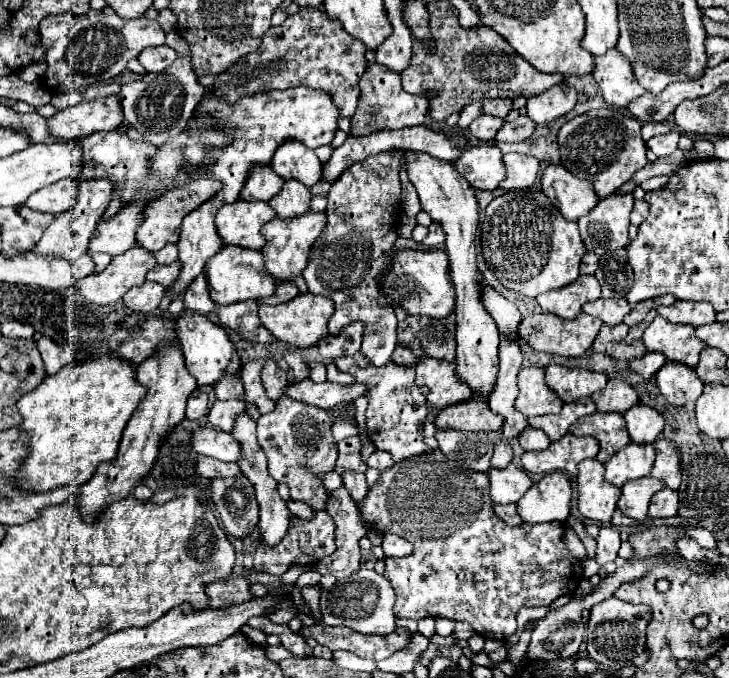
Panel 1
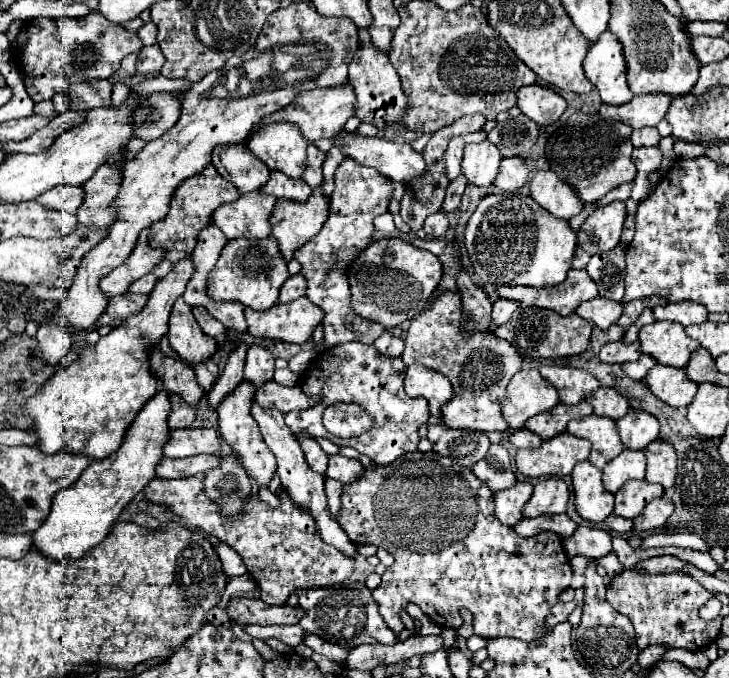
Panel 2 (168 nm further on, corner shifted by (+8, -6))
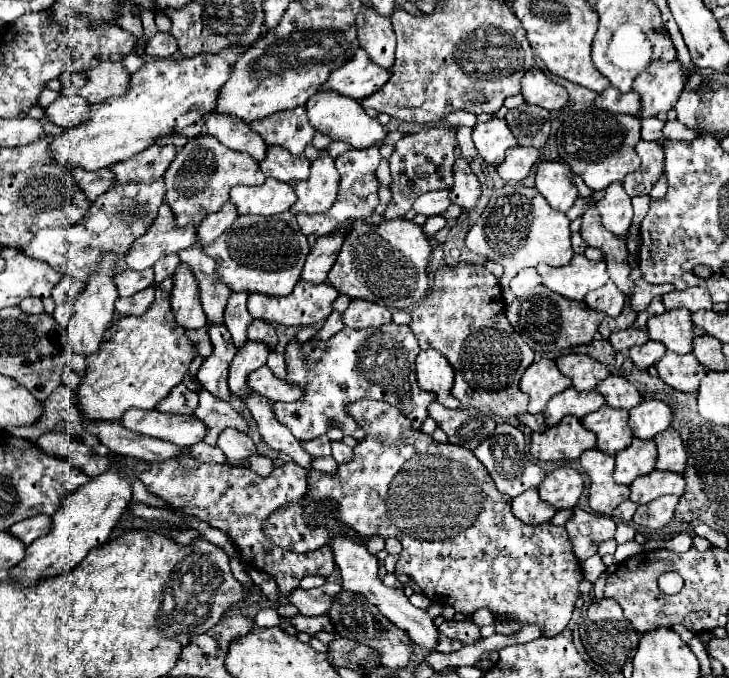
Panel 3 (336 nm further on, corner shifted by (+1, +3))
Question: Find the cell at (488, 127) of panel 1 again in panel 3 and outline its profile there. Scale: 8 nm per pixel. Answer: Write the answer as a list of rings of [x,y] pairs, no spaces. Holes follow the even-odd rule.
[[[456,159],[454,163],[454,187],[450,189],[450,201],[462,207],[464,211],[470,211],[478,205],[482,187],[478,177],[472,173],[466,159]]]

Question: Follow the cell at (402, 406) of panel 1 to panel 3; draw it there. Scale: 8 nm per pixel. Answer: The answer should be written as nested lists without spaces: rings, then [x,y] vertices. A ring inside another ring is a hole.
[[[396,323],[370,329],[344,327],[326,341],[314,337],[298,343],[298,339],[292,337],[286,347],[286,379],[292,385],[302,387],[304,395],[294,403],[274,403],[276,419],[300,441],[320,437],[332,423],[338,425],[345,436],[362,441],[366,433],[349,415],[345,403],[368,397],[396,405],[406,417],[412,419],[412,427],[420,429],[428,417],[428,405],[434,401],[434,393],[418,389],[414,377],[414,357],[418,353],[420,347],[414,333],[406,325]]]

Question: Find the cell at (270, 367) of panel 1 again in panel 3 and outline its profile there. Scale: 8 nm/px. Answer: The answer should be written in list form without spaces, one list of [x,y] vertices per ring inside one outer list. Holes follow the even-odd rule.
[[[254,319],[250,323],[250,329],[248,329],[248,339],[262,339],[262,341],[266,341],[274,349],[276,347],[276,329],[268,321]]]

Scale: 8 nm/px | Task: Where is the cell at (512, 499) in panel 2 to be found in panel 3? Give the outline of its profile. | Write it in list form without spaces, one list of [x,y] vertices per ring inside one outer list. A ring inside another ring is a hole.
[[[528,489],[526,493],[518,495],[512,501],[512,513],[522,521],[522,523],[530,523],[530,525],[542,525],[548,523],[556,509],[552,505],[546,505],[544,501],[540,501],[538,497],[538,489]]]

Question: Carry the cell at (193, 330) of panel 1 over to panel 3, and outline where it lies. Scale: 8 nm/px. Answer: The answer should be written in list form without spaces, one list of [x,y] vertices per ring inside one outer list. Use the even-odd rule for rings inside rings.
[[[180,263],[172,279],[174,279],[174,285],[170,295],[170,305],[176,315],[176,321],[182,327],[190,327],[190,329],[204,327],[206,315],[200,305],[198,281],[194,281],[194,273],[190,273],[190,267],[186,263]]]

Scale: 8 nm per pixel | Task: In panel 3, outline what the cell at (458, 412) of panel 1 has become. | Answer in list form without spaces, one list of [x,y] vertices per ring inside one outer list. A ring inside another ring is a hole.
[[[458,263],[438,269],[430,293],[412,311],[410,329],[420,349],[438,349],[450,361],[456,373],[452,395],[462,405],[488,407],[502,419],[526,413],[528,397],[518,389],[518,381],[534,361],[534,351],[506,319],[502,287],[484,265]]]

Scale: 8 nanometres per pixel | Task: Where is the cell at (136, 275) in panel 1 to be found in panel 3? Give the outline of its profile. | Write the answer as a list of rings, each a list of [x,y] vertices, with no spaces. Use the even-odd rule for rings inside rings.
[[[162,205],[148,233],[136,239],[134,247],[126,255],[126,263],[130,269],[142,271],[170,253],[188,249],[194,245],[194,241],[198,241],[194,225],[174,225],[174,213],[170,213],[170,205]]]

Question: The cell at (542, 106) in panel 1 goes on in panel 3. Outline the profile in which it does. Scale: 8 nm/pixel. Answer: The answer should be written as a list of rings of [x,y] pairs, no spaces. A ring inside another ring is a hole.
[[[530,69],[522,77],[522,97],[526,103],[544,107],[548,111],[562,109],[568,101],[566,89],[548,79],[540,69]]]

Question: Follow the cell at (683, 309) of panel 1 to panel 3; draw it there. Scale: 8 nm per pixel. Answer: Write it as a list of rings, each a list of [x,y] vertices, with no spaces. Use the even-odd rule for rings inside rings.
[[[690,287],[684,291],[672,291],[664,295],[664,305],[666,309],[676,309],[676,307],[686,307],[688,311],[698,311],[698,309],[712,309],[710,293],[708,289],[702,287]]]

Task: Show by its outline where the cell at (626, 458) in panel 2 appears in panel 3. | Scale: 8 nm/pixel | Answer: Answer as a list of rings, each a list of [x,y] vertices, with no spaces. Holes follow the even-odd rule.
[[[634,439],[624,451],[616,455],[614,479],[630,485],[636,477],[648,475],[656,465],[656,443]]]

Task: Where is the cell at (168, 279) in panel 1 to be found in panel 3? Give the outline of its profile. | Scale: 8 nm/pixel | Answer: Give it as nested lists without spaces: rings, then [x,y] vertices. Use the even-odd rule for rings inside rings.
[[[126,269],[124,273],[114,277],[114,285],[118,289],[120,297],[130,297],[146,287],[152,287],[154,281],[154,271],[146,269],[146,271],[134,271],[134,269]]]

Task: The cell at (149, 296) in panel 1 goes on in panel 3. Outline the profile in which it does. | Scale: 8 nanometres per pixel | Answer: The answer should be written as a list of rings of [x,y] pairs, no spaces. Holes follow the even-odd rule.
[[[144,289],[132,297],[116,299],[116,313],[118,315],[142,315],[154,301],[154,289]]]

